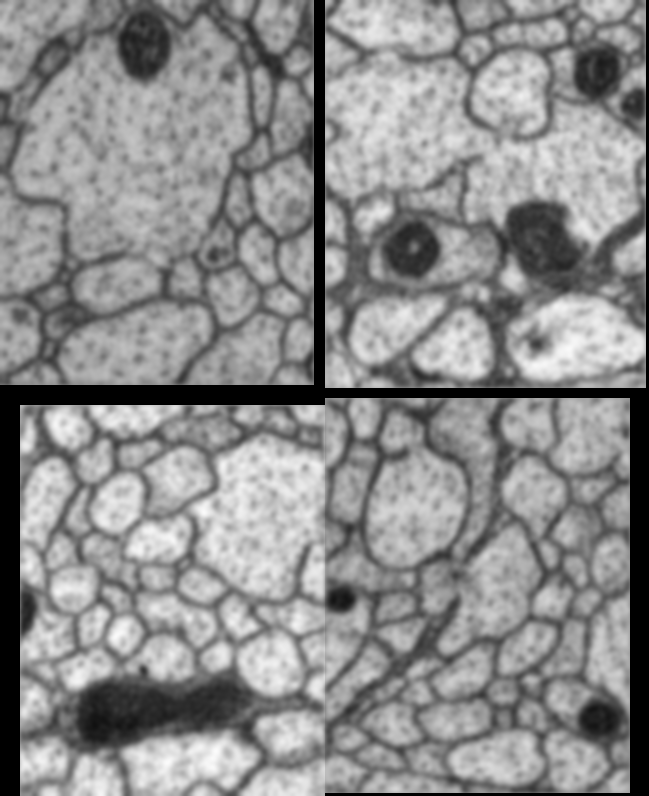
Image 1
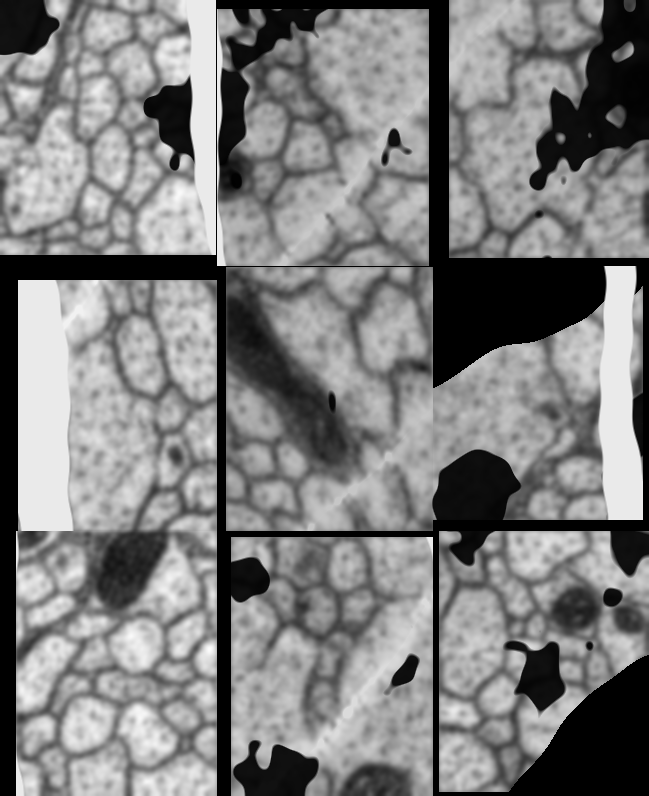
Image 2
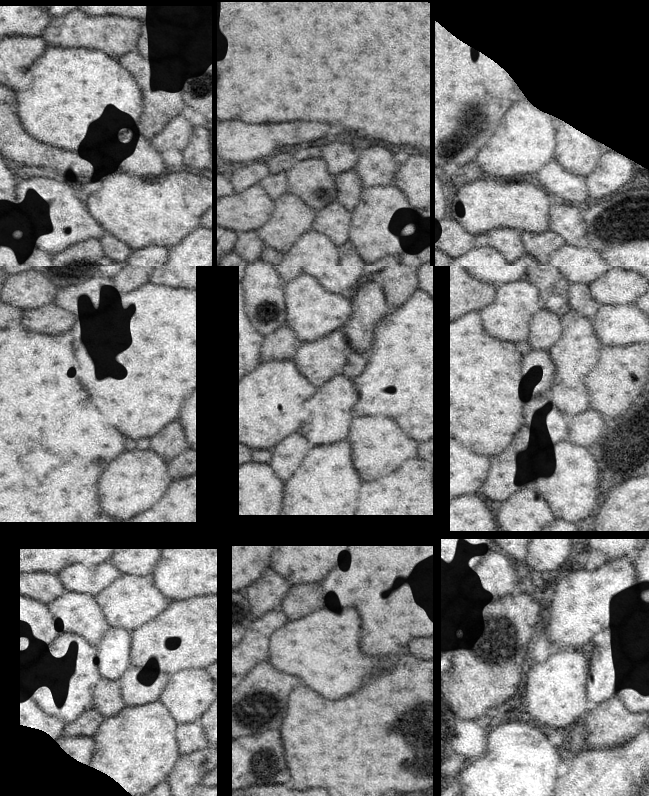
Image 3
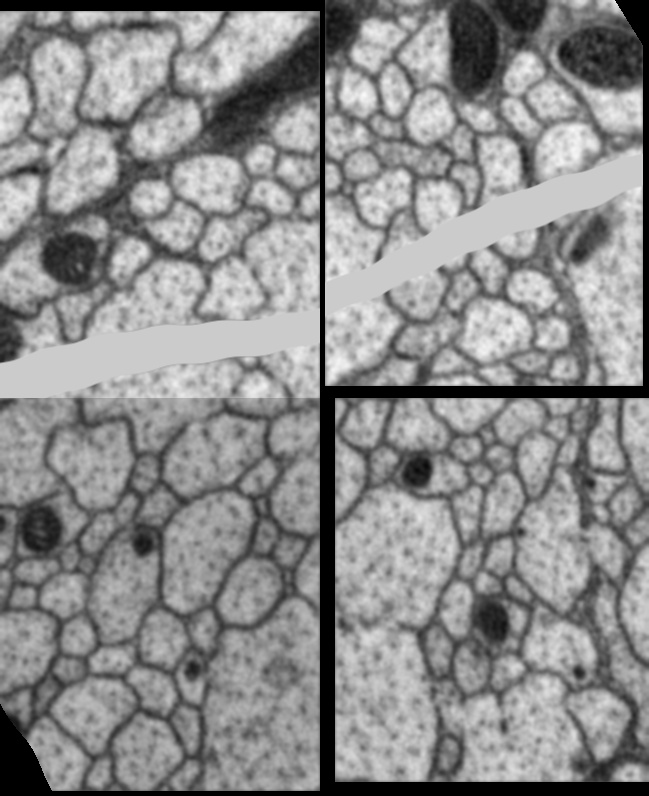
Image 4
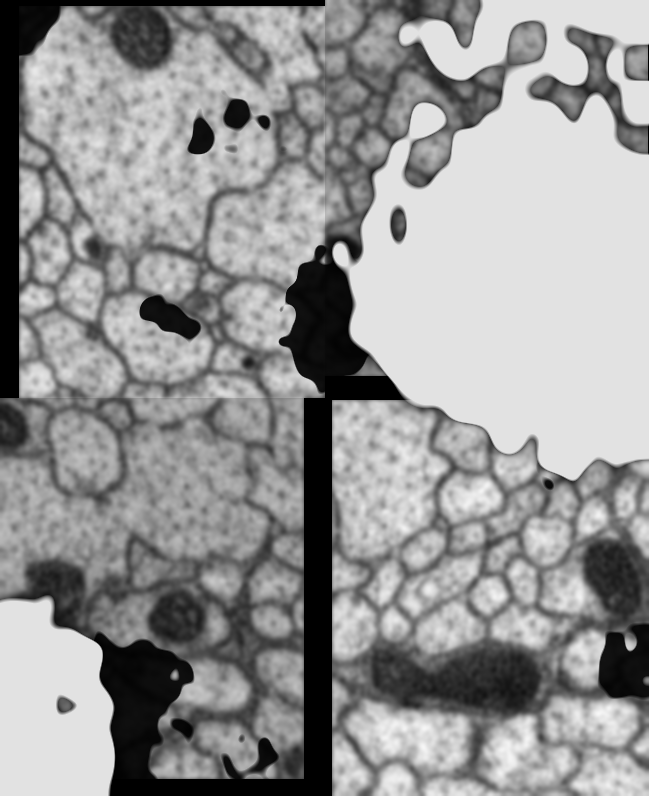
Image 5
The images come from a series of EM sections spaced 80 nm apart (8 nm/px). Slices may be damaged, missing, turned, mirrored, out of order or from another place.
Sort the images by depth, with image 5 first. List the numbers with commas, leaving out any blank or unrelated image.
5, 1, 2, 4, 3

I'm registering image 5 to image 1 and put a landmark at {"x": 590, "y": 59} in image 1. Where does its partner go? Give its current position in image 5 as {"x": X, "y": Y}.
{"x": 9, "y": 415}

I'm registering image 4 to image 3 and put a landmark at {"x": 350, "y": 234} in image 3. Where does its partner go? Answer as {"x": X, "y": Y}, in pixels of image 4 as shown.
{"x": 485, "y": 359}

